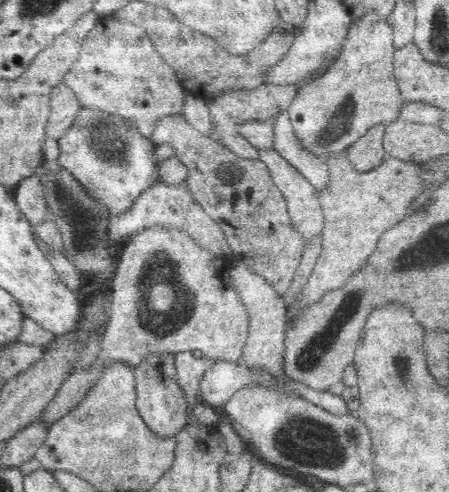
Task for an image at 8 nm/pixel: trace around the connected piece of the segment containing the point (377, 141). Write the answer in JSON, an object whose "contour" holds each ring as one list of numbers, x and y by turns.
{"contour":[[383,123,371,127,357,143,353,143,350,149,345,151,353,168,357,171,371,171,381,165,381,162,387,157,382,144,385,128,386,124]]}

